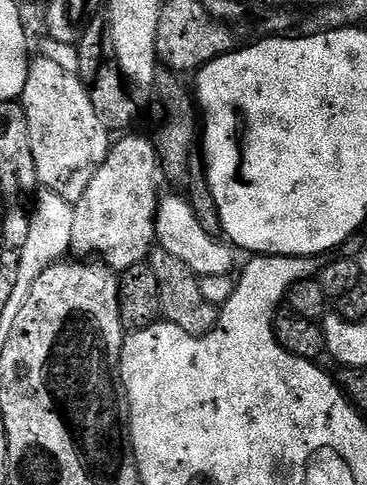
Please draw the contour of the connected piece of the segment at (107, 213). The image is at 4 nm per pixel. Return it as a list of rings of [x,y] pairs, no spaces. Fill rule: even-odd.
[[[134,134],[123,135],[111,143],[108,158],[96,170],[92,182],[88,182],[84,198],[74,205],[70,243],[75,257],[90,258],[93,252],[99,252],[99,257],[118,274],[143,263],[155,247],[156,214],[164,185],[162,162],[153,139],[149,135],[130,135]]]

